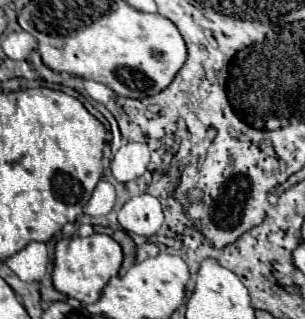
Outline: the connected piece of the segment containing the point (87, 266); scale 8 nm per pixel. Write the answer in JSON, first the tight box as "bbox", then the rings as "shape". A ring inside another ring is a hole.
{"bbox":[52,233,122,303],"shape":[[[94,233],[90,237],[70,237],[60,239],[54,249],[54,269],[52,269],[52,283],[56,291],[78,299],[80,303],[94,303],[98,301],[104,285],[118,275],[122,263],[122,249],[120,245],[108,237]]]}

